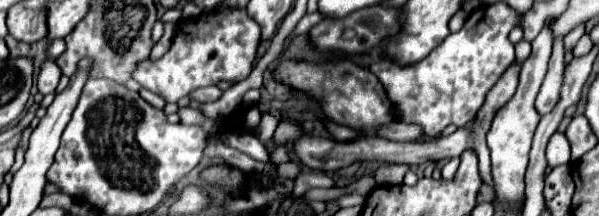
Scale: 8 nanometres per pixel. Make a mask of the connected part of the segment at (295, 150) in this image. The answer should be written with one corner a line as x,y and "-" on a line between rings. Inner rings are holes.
513,64
505,78
499,80
499,84
487,94
487,100
485,104
481,106
481,110
477,112
475,120
469,122
467,126
459,128
455,134
447,136
447,138
437,138
437,140
431,140
431,142
415,142
415,144
401,144
401,142
391,142
387,138
375,138
375,136
361,136
361,138
355,138
351,142
337,142
337,140
331,140
331,138
319,138
319,136
303,136
299,140
293,142
291,146
291,154
305,166
313,168
313,170
339,170
339,168
345,168
345,166
351,166
353,162
363,162
363,160
377,160
377,162
383,162
383,164
423,164
423,162
429,162
429,160
445,160
445,158
455,158
459,156
463,150
467,148
475,148
477,152
477,158
479,158
479,174
481,174
481,180
487,184
487,186
495,186
493,184
493,176
491,176
491,160
489,160
489,148
485,144
485,134
487,134
487,128
491,124
491,118
493,114
513,96
515,88
517,88
517,80
519,80
519,64

